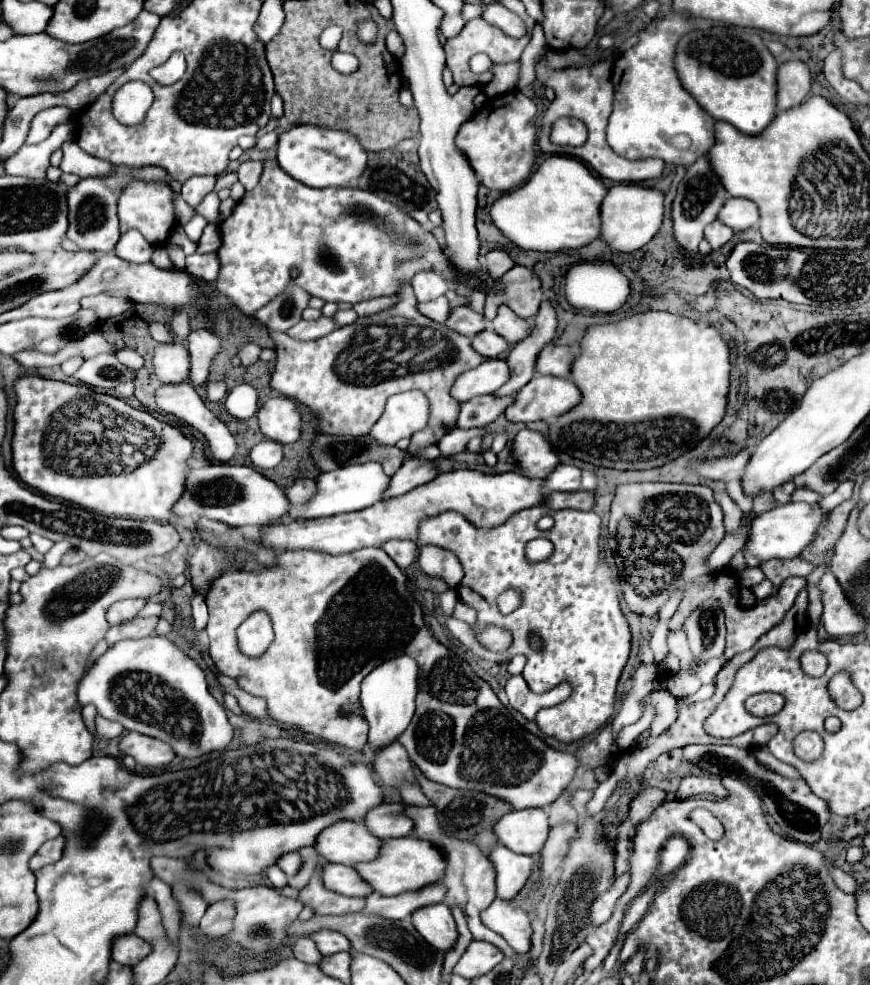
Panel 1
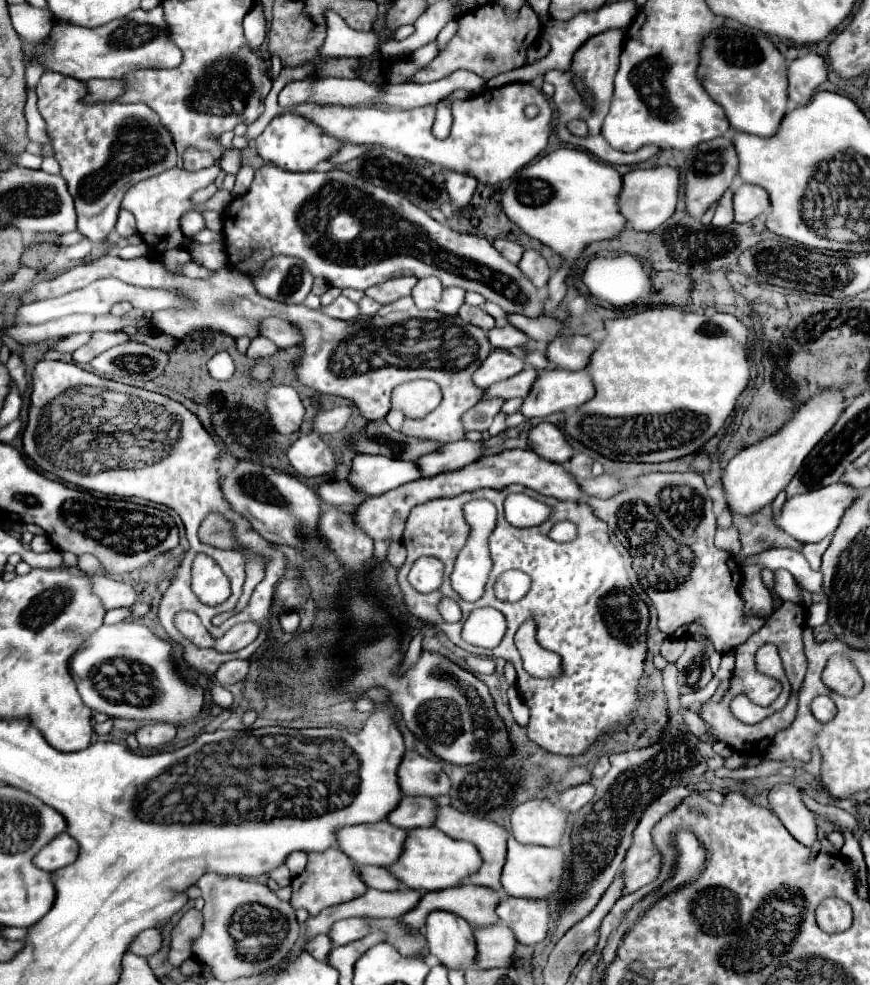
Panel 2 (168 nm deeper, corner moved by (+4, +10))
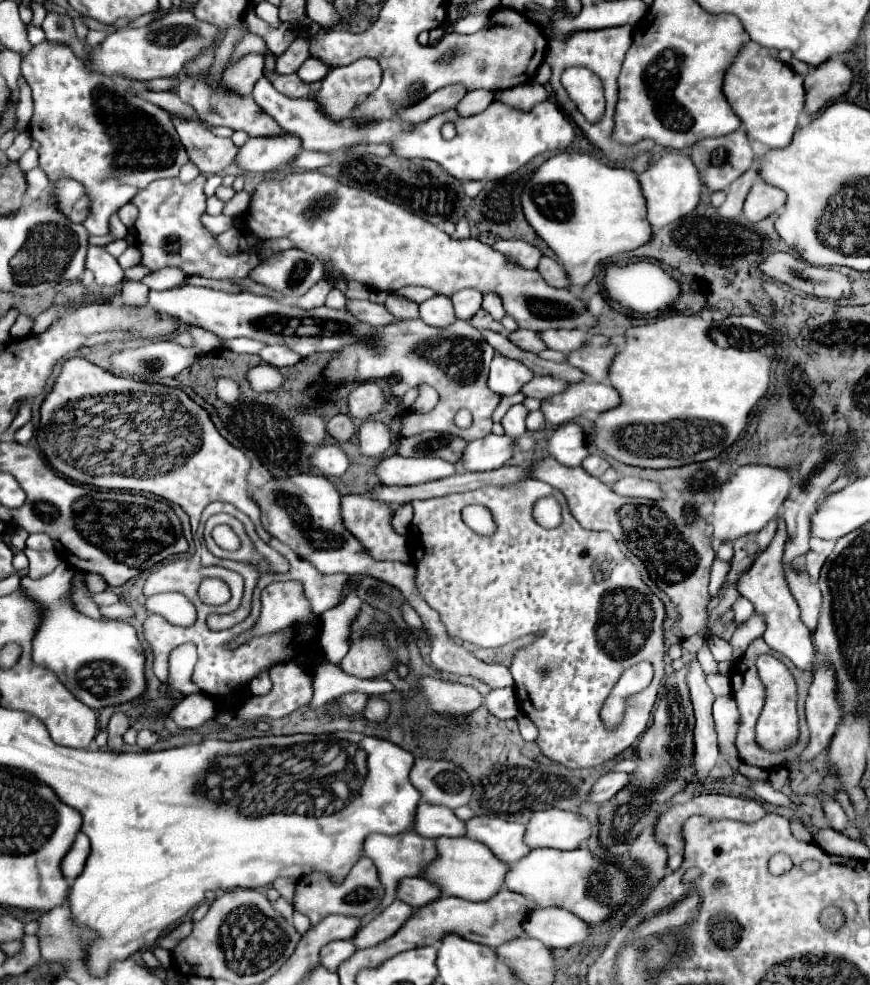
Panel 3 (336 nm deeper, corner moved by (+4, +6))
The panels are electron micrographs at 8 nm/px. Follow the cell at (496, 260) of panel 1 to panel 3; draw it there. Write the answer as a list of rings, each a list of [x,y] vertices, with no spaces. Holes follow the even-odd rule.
[[[501,239],[493,245],[493,249],[503,253],[511,263],[517,263],[525,269],[535,269],[539,265],[539,259],[543,257],[543,253],[527,241],[503,241]]]

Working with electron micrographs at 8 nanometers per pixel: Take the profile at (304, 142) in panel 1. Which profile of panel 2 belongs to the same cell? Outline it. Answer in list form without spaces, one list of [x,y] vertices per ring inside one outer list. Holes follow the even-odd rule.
[[[283,113],[277,115],[267,129],[255,139],[257,143],[257,153],[287,171],[315,171],[317,165],[321,163],[329,163],[331,157],[335,157],[339,153],[339,149],[343,147],[343,143],[339,139],[333,139],[331,135],[327,135],[325,131],[321,131],[321,127],[317,127],[315,123],[311,123],[309,119],[305,119],[303,115],[297,113]]]

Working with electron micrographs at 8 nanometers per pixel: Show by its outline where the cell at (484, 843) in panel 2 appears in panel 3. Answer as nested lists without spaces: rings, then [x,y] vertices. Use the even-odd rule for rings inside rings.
[[[473,817],[467,821],[467,837],[485,843],[499,859],[513,863],[529,855],[531,847],[523,839],[525,825],[511,823],[501,817]]]

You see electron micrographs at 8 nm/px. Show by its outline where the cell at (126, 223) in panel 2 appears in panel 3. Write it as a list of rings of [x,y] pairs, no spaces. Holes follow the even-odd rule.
[[[129,201],[129,203],[125,203],[125,205],[119,209],[119,215],[121,215],[121,221],[123,221],[127,227],[133,227],[135,221],[137,221],[139,209]]]

